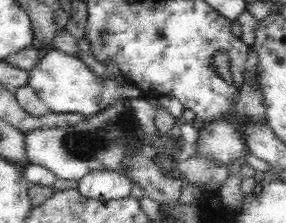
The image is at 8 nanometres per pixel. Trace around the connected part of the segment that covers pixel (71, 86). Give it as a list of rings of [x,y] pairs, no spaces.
[[[56,48],[51,49],[28,71],[26,85],[35,91],[51,113],[56,114],[79,114],[88,117],[109,107],[119,97],[131,97],[133,100],[148,98],[131,83],[117,84],[114,80],[98,77],[81,59]]]

